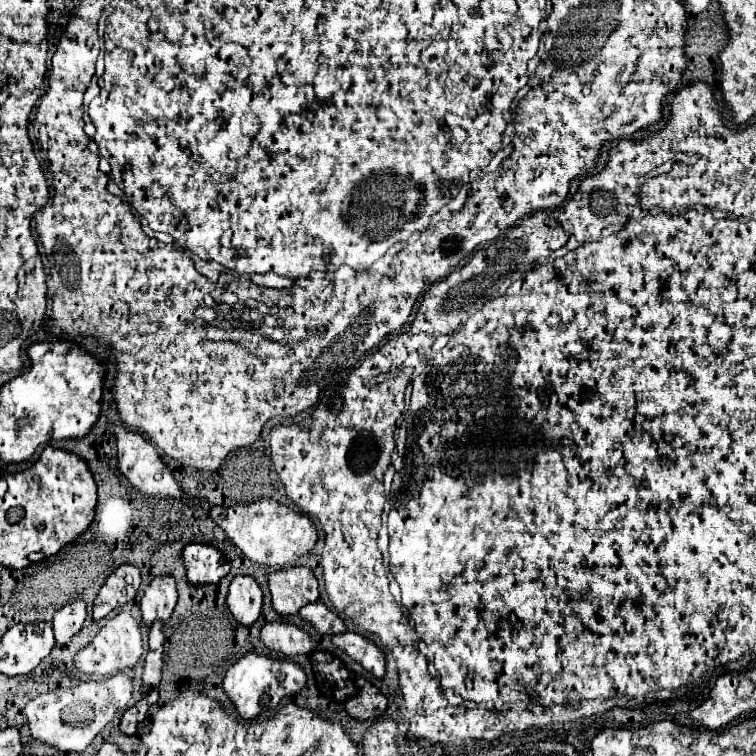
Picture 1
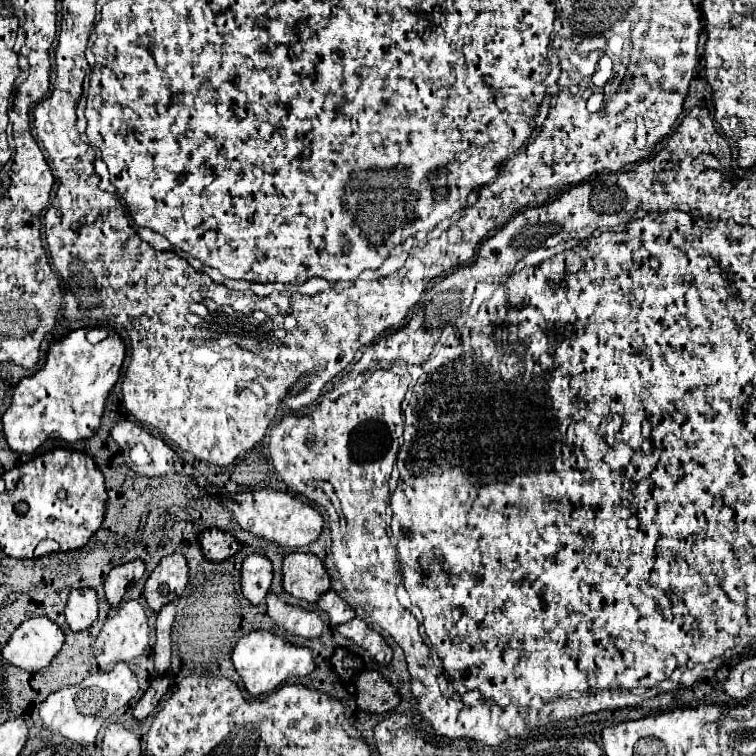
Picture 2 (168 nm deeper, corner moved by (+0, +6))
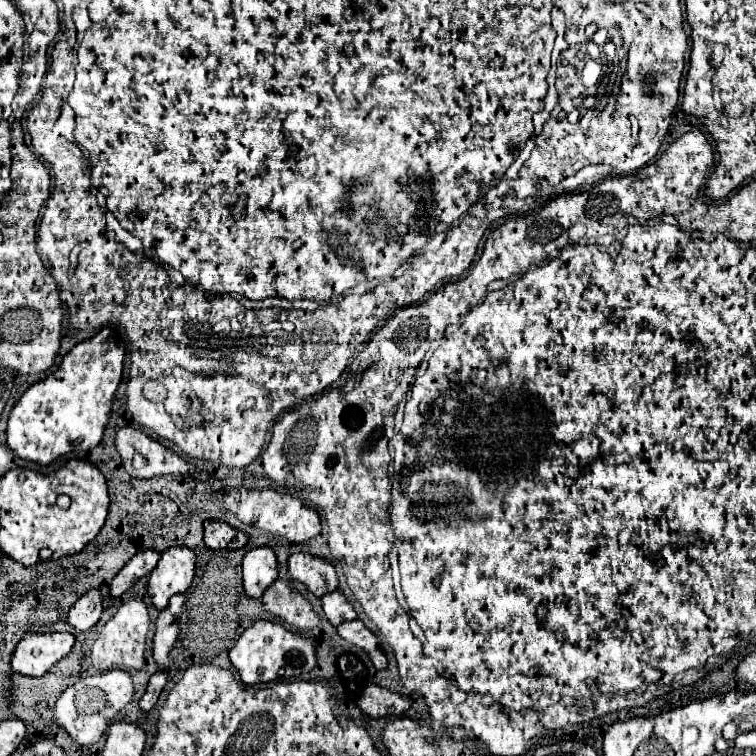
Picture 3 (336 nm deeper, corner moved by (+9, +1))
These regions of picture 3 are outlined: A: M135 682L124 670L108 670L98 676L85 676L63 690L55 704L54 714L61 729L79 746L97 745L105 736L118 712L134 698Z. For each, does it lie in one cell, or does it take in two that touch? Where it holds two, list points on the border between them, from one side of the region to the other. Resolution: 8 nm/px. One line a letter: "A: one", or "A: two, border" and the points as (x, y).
A: one

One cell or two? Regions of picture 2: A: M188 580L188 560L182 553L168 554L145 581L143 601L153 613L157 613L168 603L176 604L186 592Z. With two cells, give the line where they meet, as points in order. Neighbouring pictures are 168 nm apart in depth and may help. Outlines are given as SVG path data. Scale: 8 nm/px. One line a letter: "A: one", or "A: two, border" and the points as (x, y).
A: one

